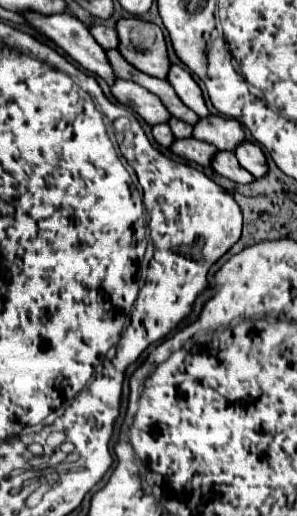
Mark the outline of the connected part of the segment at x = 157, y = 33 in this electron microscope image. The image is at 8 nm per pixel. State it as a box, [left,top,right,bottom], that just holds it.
[115,17,169,79]

